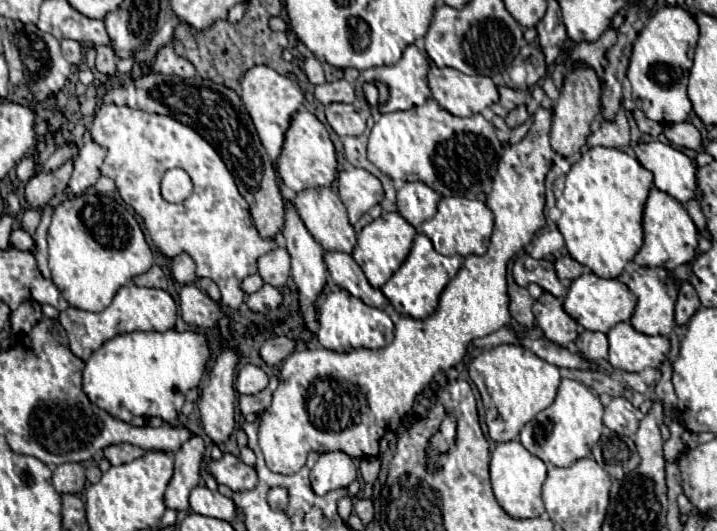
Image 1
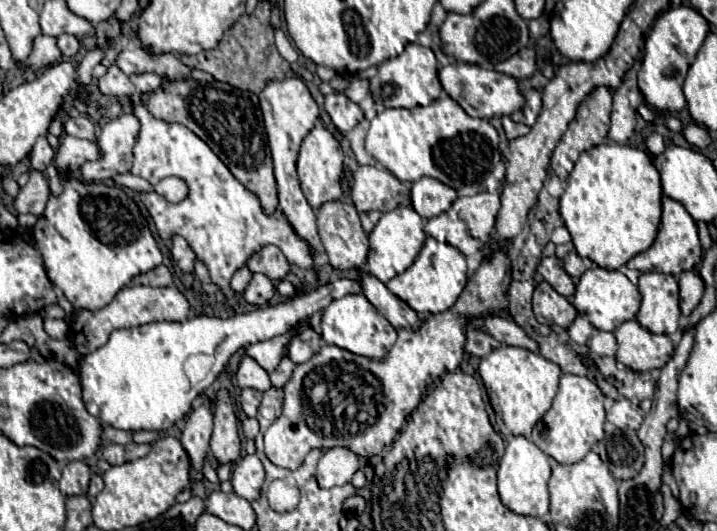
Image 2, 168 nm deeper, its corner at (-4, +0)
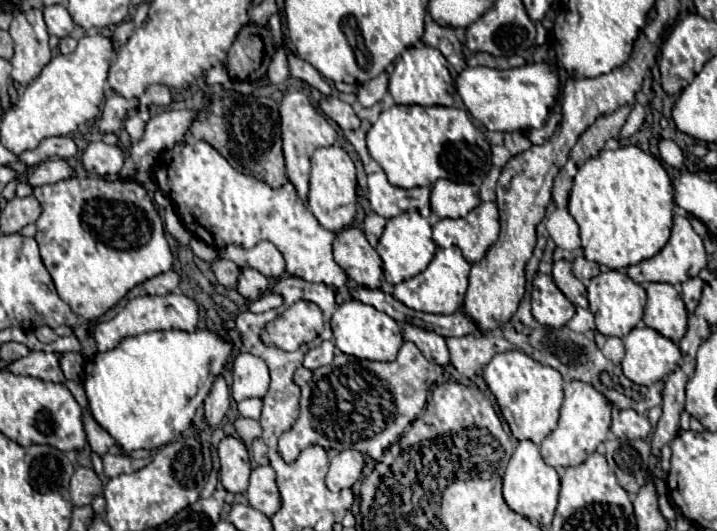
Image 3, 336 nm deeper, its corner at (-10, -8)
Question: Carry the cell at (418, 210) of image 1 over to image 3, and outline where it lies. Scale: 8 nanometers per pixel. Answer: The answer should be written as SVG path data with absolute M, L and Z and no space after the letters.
M437 180L431 186L431 210L439 218L463 218L479 202L481 200L473 184L455 184L451 180Z

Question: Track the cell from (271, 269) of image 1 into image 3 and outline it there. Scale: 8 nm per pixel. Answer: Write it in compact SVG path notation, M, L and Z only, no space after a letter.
M259 242L257 246L243 250L239 246L227 246L219 252L223 258L233 260L239 268L255 268L267 278L281 278L285 274L285 260L271 242Z

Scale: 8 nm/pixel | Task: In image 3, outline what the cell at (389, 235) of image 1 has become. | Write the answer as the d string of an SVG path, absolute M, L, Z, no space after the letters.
M417 210L403 212L401 216L389 218L385 232L383 232L383 236L379 238L379 244L377 244L377 252L383 260L385 282L395 286L403 280L409 280L411 276L417 276L419 272L423 272L423 268L427 268L435 250L437 250L437 246L431 238L431 226Z

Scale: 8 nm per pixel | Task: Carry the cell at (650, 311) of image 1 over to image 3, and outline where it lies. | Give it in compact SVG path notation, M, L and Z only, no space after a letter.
M650 283L643 286L647 292L647 306L643 316L645 326L679 344L687 330L687 310L679 287L667 283Z

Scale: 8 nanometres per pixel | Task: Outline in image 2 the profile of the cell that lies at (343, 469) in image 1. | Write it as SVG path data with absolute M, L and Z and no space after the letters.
M337 446L323 452L317 464L317 482L321 488L333 488L351 482L351 476L359 468L357 454L349 448Z

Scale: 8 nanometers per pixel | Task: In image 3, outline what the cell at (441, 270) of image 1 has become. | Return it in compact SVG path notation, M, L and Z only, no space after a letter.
M455 246L439 248L435 252L433 260L429 262L429 266L421 274L417 274L417 276L395 286L393 296L399 302L403 302L407 308L417 310L417 312L453 314L453 312L463 308L463 298L465 298L465 292L467 292L467 278L469 278L471 266L472 264L469 264L463 258L459 248L455 248Z

